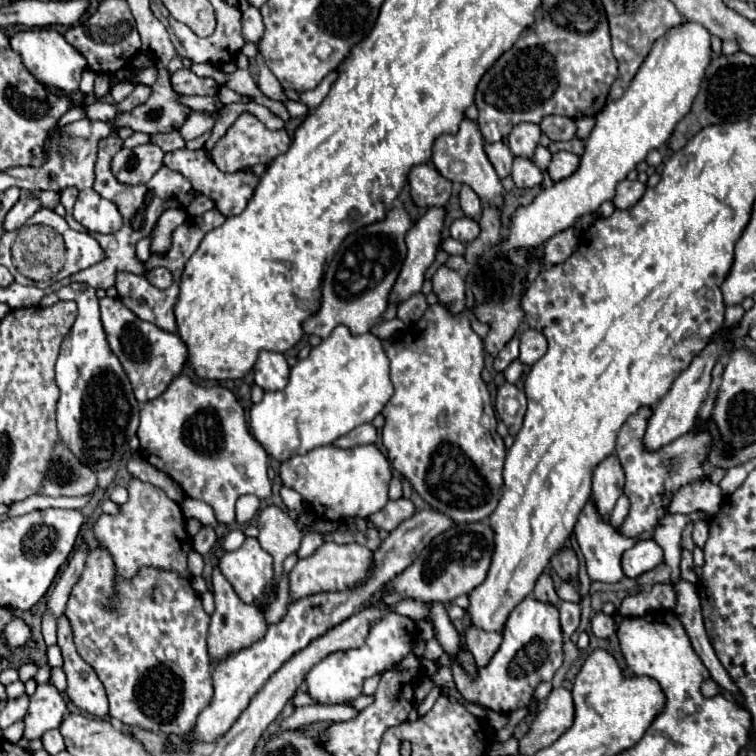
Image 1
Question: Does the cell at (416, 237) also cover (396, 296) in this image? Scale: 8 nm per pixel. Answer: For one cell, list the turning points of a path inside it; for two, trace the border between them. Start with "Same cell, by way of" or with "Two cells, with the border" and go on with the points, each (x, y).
Same cell, by way of (411, 265), (406, 289)

